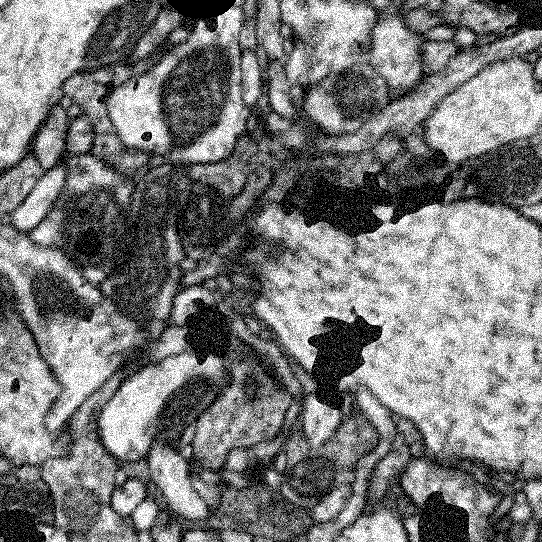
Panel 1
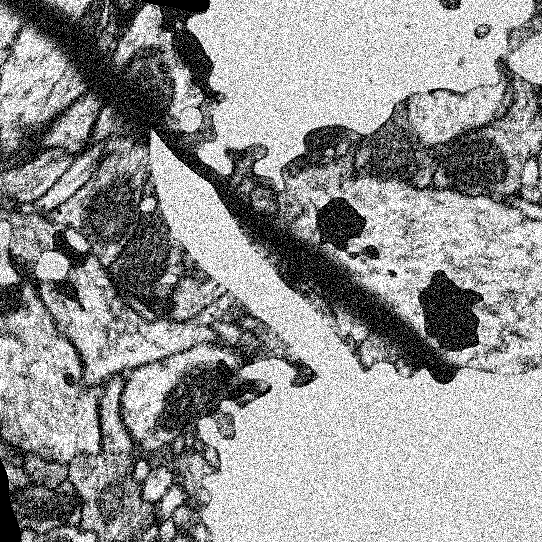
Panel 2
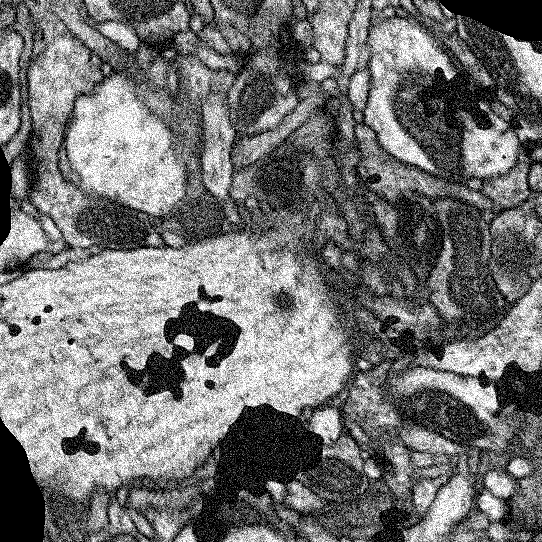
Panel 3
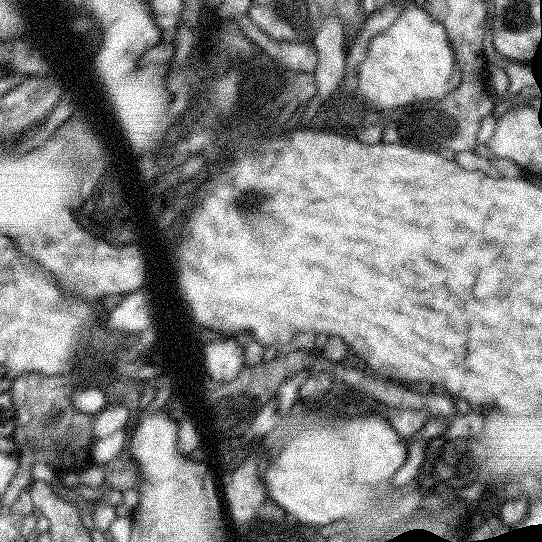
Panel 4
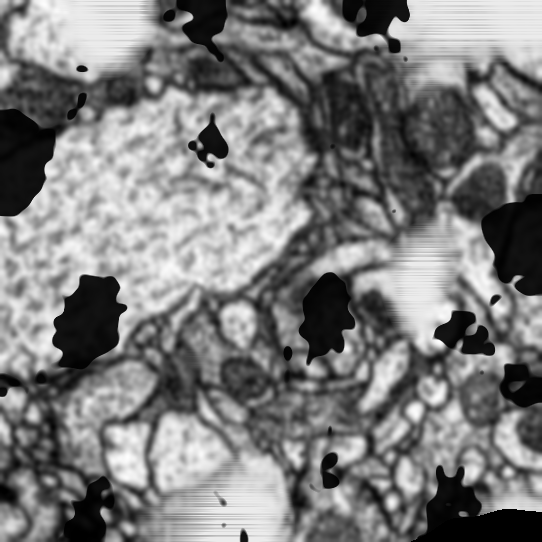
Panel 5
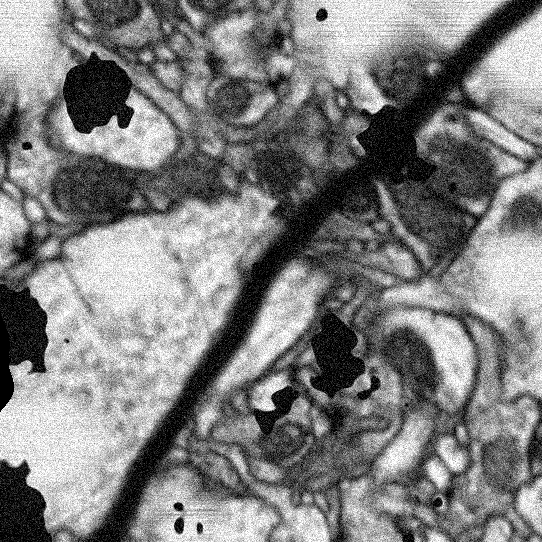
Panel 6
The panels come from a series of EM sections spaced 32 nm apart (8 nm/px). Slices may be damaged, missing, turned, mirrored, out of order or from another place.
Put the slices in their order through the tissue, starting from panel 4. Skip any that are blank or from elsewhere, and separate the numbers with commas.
4, 3, 2, 6, 1, 5

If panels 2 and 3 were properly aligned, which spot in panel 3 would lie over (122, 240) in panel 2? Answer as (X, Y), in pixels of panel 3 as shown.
(497, 279)

